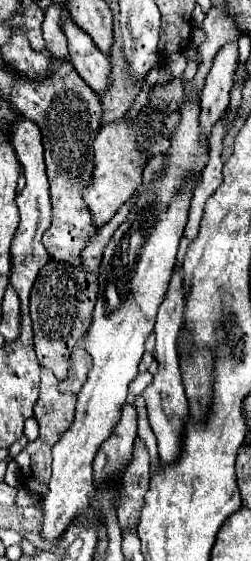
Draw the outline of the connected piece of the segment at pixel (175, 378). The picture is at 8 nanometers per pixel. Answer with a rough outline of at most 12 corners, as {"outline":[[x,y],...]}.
{"outline":[[182,270],[156,314],[158,362],[142,392],[164,464],[182,450],[188,416],[176,338],[184,320]]}

